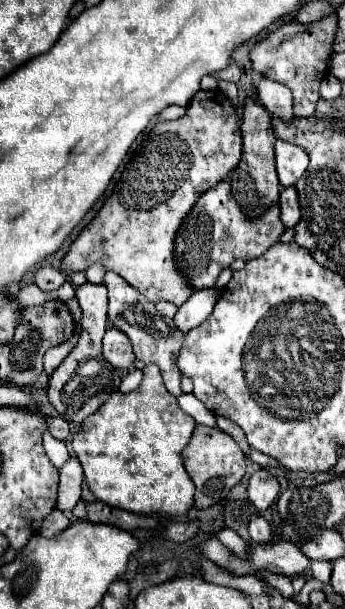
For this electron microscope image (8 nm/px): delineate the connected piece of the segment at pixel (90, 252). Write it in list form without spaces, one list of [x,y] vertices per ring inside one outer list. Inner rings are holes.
[[[220,90],[196,92],[190,100],[186,114],[172,122],[158,122],[150,132],[144,134],[140,150],[128,160],[114,192],[106,198],[104,206],[92,218],[92,222],[78,234],[70,250],[62,260],[62,272],[86,270],[92,262],[102,262],[106,270],[120,274],[130,286],[142,292],[148,300],[160,302],[168,300],[176,306],[182,306],[194,290],[186,284],[184,276],[178,272],[174,262],[174,238],[176,230],[182,224],[182,218],[192,210],[194,202],[202,192],[226,180],[226,176],[238,166],[242,154],[242,134],[236,110],[226,94]]]

